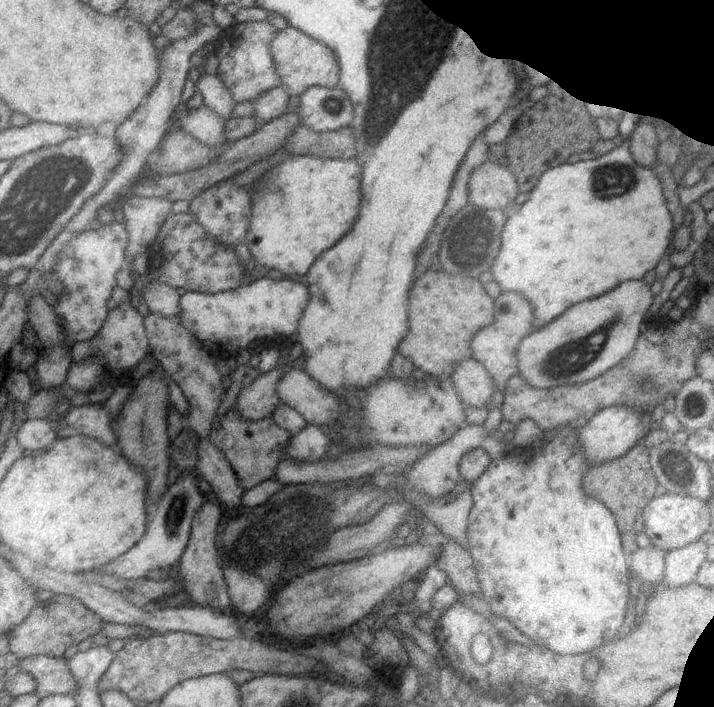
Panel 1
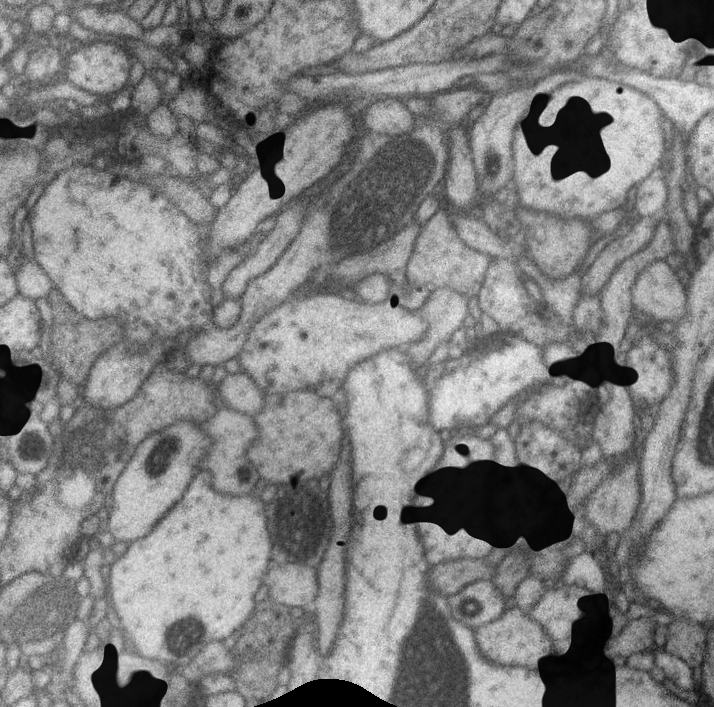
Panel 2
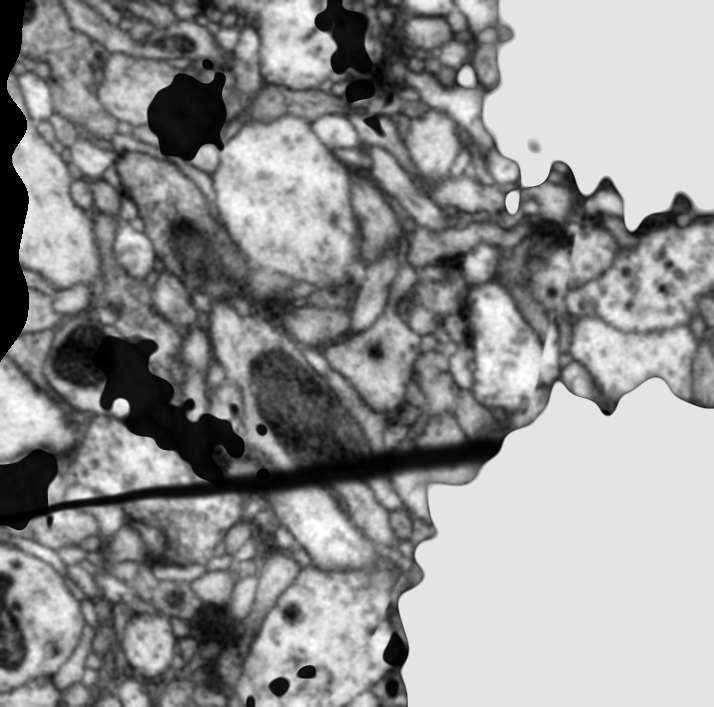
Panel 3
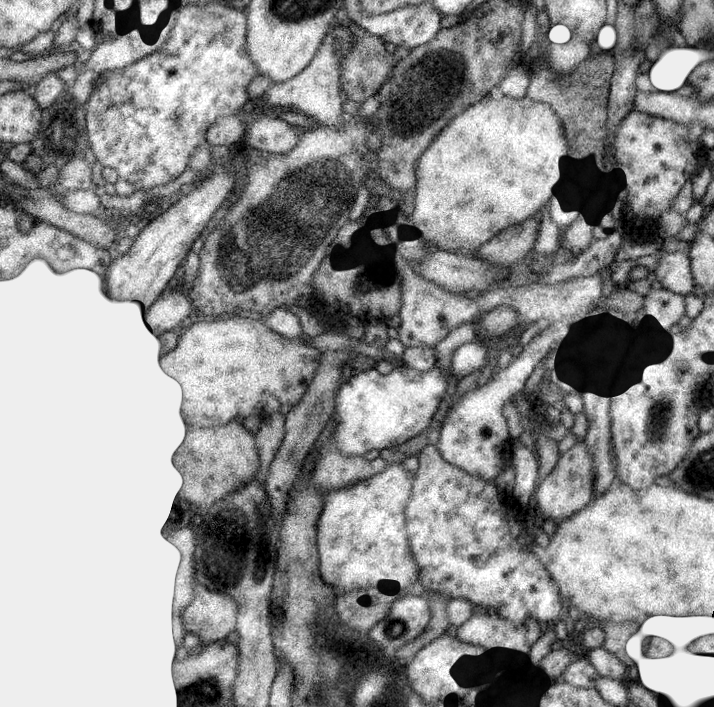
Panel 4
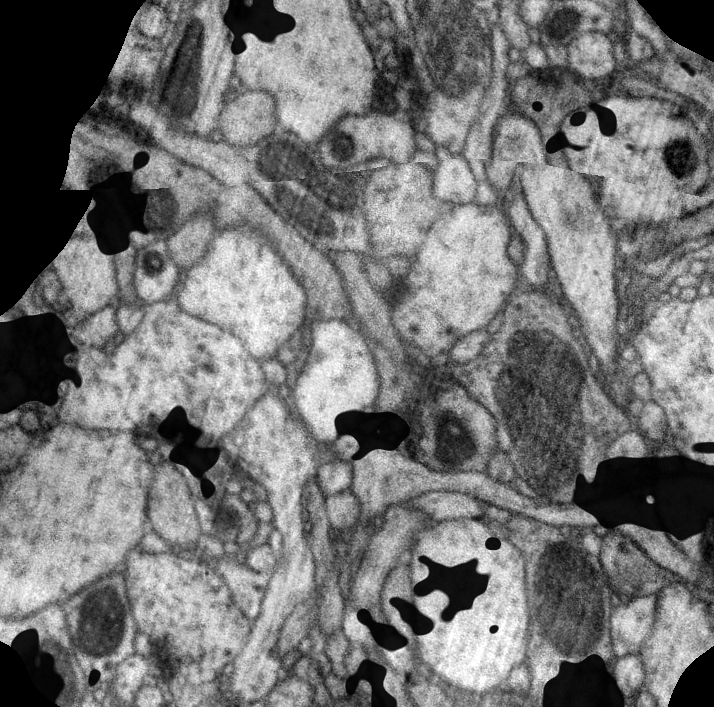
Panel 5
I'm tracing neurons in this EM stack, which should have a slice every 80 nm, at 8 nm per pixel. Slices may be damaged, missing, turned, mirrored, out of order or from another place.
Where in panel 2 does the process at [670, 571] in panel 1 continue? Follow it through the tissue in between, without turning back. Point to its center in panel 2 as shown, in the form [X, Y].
[2, 283]

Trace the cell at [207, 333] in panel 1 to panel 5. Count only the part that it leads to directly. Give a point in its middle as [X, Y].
[339, 378]

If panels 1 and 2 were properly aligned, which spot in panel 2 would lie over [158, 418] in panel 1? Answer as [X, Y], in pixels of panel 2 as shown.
[538, 252]

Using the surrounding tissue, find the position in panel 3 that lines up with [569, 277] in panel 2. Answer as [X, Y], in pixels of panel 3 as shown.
[407, 231]

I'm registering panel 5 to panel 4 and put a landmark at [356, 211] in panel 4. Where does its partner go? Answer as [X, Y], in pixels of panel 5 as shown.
[514, 479]

